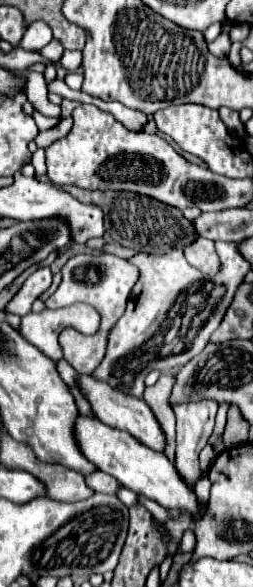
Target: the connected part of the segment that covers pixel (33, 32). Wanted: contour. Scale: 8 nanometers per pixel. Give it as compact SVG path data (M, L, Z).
M33 21L21 41L23 49L43 49L53 39L51 27L45 21Z

